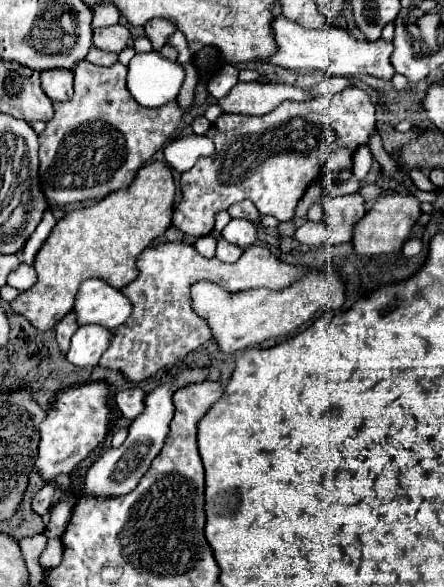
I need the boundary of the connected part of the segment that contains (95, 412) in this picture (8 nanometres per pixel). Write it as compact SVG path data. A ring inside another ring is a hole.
M95 381L95 383L71 387L55 399L55 403L47 411L47 417L39 427L41 441L39 441L39 457L35 465L43 475L43 479L53 481L59 473L71 473L75 465L83 461L105 439L109 423L113 419L109 407L109 393L111 391L107 383Z

